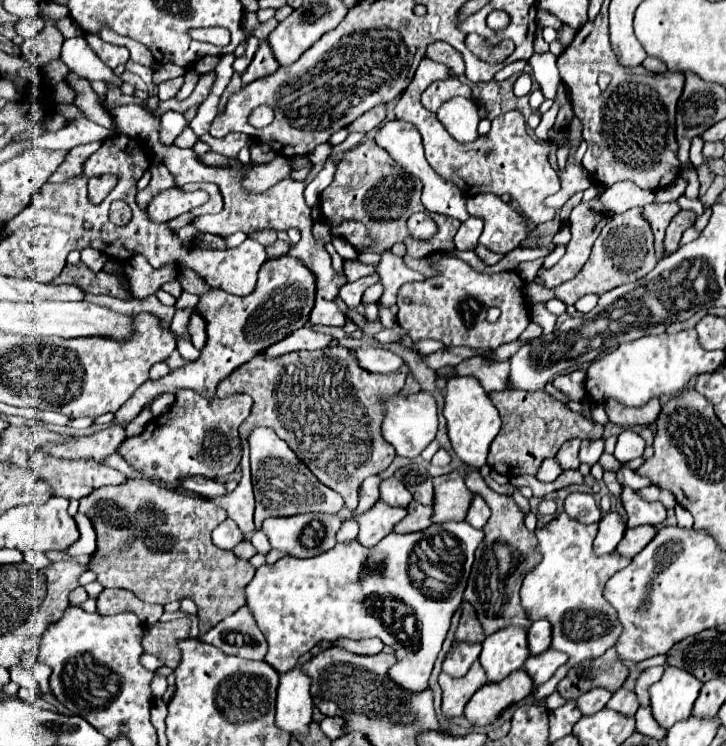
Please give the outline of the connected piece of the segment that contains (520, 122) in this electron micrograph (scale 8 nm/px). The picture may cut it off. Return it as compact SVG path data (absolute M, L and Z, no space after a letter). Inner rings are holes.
M422 59L412 83L402 93L402 99L396 105L396 117L402 121L408 121L418 127L424 143L424 155L430 161L430 167L442 175L448 181L454 181L464 195L478 195L478 193L510 193L514 201L518 201L522 215L534 223L546 223L556 217L554 209L548 209L544 205L544 199L560 189L560 181L552 165L548 163L548 153L552 149L550 143L534 141L526 133L526 121L520 111L508 111L492 121L492 129L486 137L478 137L474 143L460 145L452 137L448 137L448 131L436 121L436 115L426 111L420 103L422 91L438 79L448 77L448 69L444 65ZM488 153L488 155L486 155ZM518 173L518 175L516 175Z

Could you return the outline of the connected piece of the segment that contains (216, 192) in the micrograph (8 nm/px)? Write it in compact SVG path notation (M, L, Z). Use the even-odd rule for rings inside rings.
M188 183L182 187L184 191L198 191L198 189L204 189L210 197L204 205L192 209L190 213L192 215L206 215L206 213L220 213L222 211L222 195L220 195L220 189L214 185L214 183Z

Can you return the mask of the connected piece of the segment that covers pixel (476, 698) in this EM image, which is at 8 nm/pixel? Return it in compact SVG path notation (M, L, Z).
M518 669L498 683L486 683L480 693L472 695L472 701L468 701L464 715L472 725L492 725L506 707L528 697L532 689L534 683L530 675L524 673L524 669Z

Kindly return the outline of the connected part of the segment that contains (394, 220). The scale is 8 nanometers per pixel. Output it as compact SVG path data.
M366 139L358 147L346 151L344 157L336 163L334 181L324 189L324 197L320 195L318 205L322 211L322 203L324 203L322 217L328 225L340 223L346 219L356 219L368 227L368 233L380 233L380 237L374 237L374 243L376 243L374 253L382 253L382 249L390 249L394 243L404 243L408 249L408 255L416 259L422 259L440 251L452 251L454 235L460 227L460 221L456 219L444 217L444 227L440 227L426 241L414 239L408 233L408 227L406 227L408 217L412 213L422 211L420 191L422 191L422 185L416 177L408 175L402 167L398 167L394 159L382 147L378 147L372 139Z

